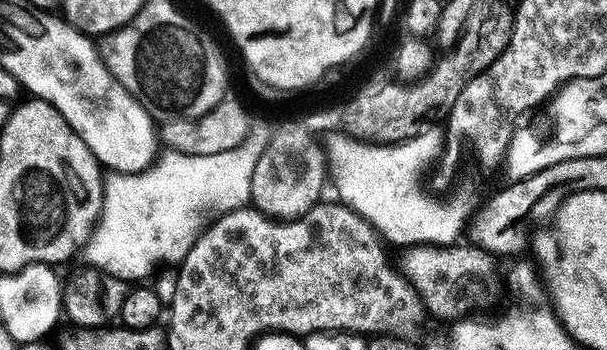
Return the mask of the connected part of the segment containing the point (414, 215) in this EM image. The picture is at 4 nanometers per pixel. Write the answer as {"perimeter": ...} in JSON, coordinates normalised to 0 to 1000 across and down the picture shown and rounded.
{"perimeter":[[[713,360],[662,409],[580,403],[572,417],[572,486],[563,509],[565,577],[606,629],[634,691],[657,706],[746,703],[756,686],[758,671],[751,663],[756,626],[748,600],[710,589],[702,557],[685,540],[682,517],[685,483],[695,460],[712,454],[712,426],[725,417],[727,400],[727,371]]]}

